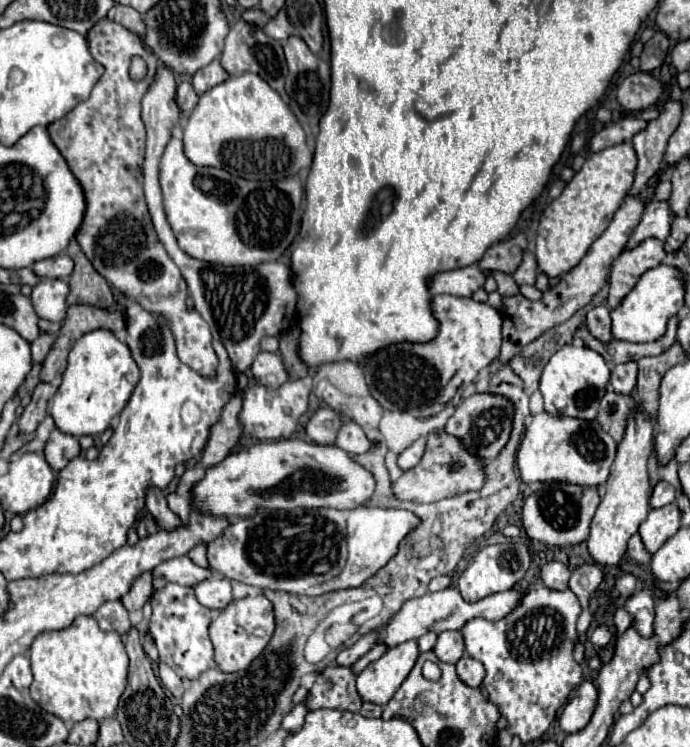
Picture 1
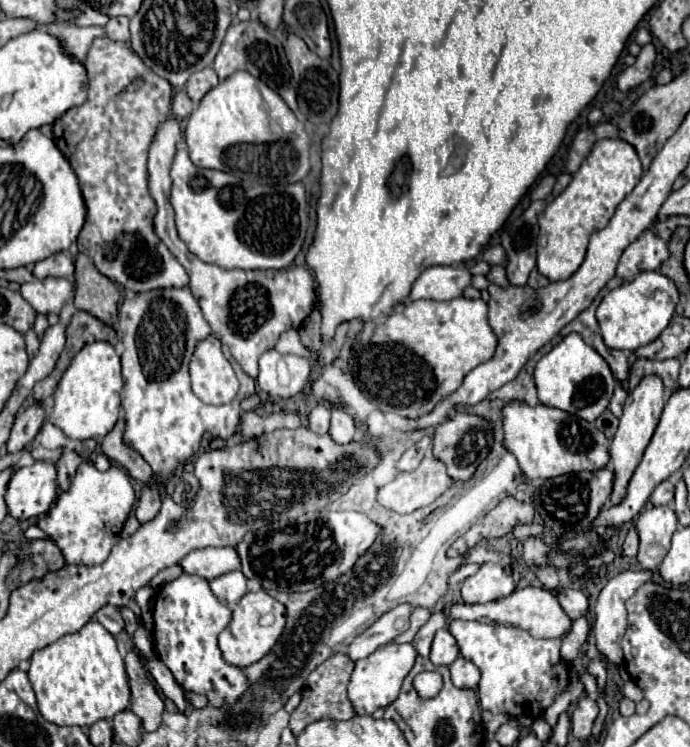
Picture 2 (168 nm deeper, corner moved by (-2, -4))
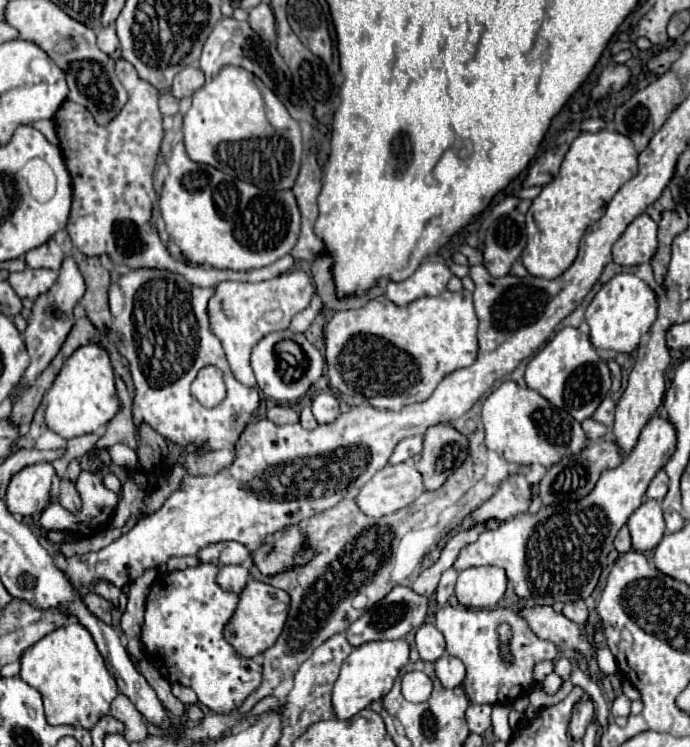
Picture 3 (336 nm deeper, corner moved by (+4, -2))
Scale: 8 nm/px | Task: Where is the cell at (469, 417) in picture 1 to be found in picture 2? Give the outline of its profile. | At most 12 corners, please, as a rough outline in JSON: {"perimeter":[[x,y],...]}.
{"perimeter":[[456,412],[436,426],[432,454],[464,482],[488,456],[492,428]]}

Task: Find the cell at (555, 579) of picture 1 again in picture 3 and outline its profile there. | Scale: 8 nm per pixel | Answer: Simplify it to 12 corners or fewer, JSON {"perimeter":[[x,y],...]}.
{"perimeter":[[566,602],[562,614],[576,622],[578,626],[586,624],[588,618],[586,604]]}

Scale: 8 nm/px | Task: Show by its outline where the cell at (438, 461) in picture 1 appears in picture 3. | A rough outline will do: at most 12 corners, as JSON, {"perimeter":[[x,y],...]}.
{"perimeter":[[414,462],[388,464],[356,502],[380,518],[406,508],[426,488]]}

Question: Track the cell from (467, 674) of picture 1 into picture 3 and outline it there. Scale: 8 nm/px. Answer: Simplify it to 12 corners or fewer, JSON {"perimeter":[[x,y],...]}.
{"perimeter":[[450,654],[436,660],[436,676],[446,688],[466,678],[464,664]]}

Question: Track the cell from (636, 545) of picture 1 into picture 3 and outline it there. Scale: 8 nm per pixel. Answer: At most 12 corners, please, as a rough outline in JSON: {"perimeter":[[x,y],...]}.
{"perimeter":[[622,526],[614,540],[614,548],[630,552],[630,532]]}

